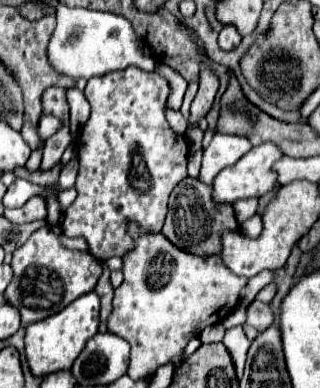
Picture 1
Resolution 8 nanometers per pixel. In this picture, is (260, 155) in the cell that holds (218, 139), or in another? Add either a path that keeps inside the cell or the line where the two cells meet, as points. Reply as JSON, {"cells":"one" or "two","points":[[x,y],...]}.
{"cells":"two","points":[[212,185],[221,170],[237,163],[239,158],[247,154],[252,147]]}

